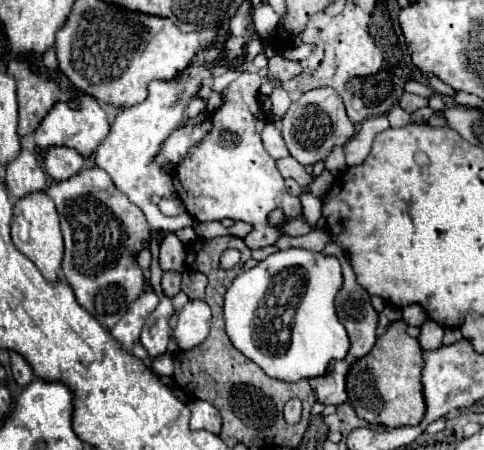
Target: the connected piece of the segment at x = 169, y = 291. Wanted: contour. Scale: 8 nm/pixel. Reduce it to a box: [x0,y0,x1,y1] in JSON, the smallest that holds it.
[162,272,182,298]

